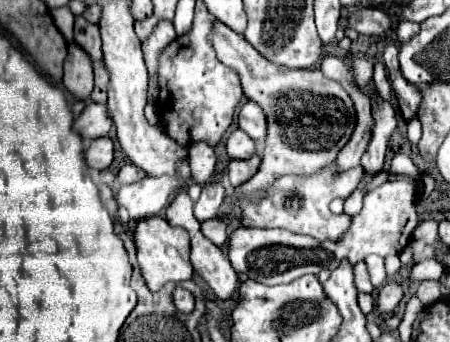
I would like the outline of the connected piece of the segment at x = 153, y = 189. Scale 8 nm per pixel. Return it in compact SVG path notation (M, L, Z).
M184 157L176 163L174 175L162 175L162 177L144 177L142 181L134 185L124 185L118 189L116 201L120 207L126 207L130 213L130 219L144 219L158 215L162 209L166 209L178 191L182 183L188 183L192 179L190 171L190 159Z

